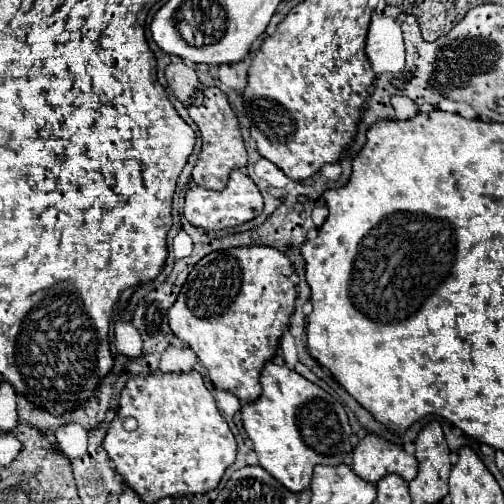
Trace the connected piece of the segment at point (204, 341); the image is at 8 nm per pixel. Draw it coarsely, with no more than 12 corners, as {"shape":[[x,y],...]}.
{"shape":[[276,247],[214,251],[170,329],[248,403],[294,311]]}

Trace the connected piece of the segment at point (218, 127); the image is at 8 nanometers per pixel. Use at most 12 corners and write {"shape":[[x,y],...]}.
{"shape":[[206,87],[190,119],[202,135],[192,179],[222,191],[246,167],[226,93]]}

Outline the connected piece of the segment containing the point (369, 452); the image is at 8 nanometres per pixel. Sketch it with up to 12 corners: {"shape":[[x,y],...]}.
{"shape":[[366,433],[352,471],[376,483],[388,473],[410,481],[418,461],[400,445]]}

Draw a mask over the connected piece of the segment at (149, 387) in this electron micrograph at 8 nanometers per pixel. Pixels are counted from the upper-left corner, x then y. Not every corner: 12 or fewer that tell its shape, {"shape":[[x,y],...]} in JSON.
{"shape":[[196,371],[128,379],[102,441],[144,503],[212,491],[238,443]]}

